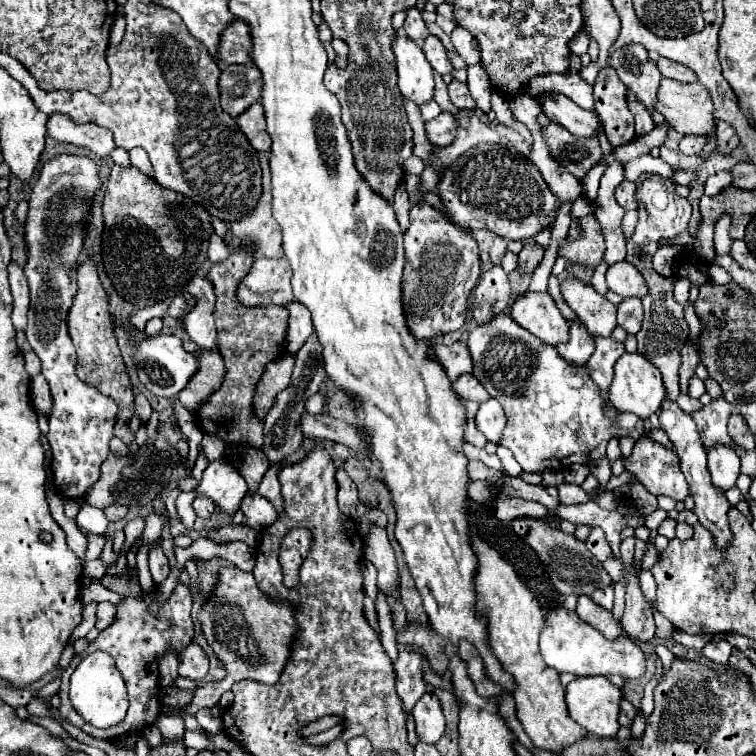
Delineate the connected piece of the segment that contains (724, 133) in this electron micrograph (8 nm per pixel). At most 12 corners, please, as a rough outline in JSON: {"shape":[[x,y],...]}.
{"shape":[[717,122],[717,140],[721,152],[739,146],[739,136],[731,124]]}

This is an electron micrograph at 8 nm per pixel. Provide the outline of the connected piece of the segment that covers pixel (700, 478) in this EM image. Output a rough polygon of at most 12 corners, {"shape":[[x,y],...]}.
{"shape":[[675,402],[661,406],[689,482],[699,522],[727,552],[729,502],[711,484],[707,452],[693,418]]}

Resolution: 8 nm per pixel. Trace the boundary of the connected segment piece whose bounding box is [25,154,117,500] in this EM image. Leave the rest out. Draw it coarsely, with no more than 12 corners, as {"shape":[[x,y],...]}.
{"shape":[[87,156],[47,162],[31,190],[25,330],[49,382],[53,484],[83,500],[117,404],[75,374],[67,312]]}

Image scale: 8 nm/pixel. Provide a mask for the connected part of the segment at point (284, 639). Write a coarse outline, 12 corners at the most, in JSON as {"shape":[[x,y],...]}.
{"shape":[[223,568],[199,612],[227,676],[198,687],[183,718],[239,680],[275,684],[299,630],[251,572]]}

